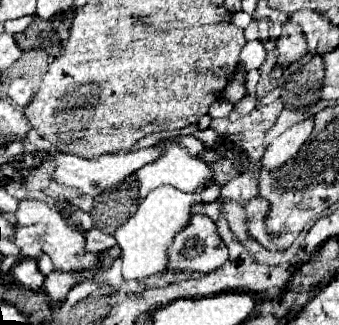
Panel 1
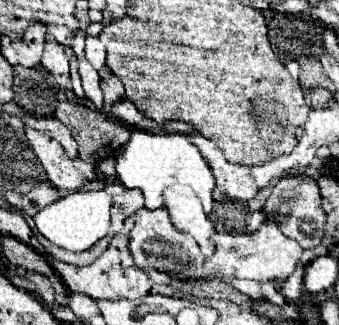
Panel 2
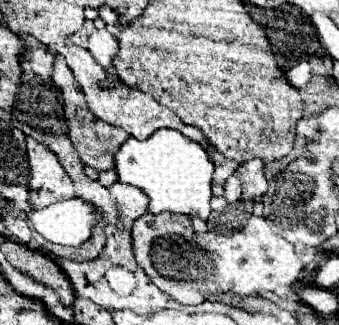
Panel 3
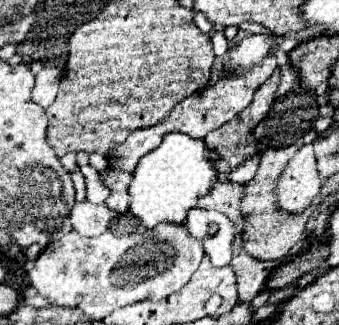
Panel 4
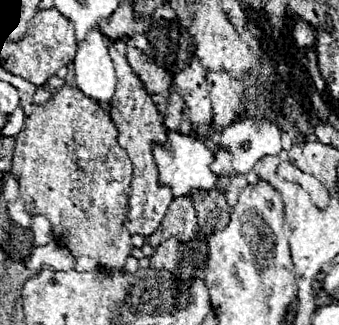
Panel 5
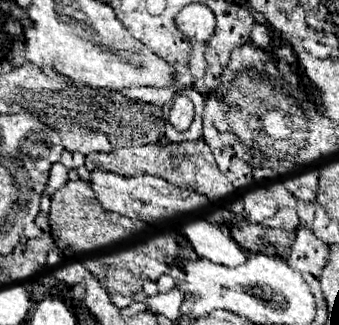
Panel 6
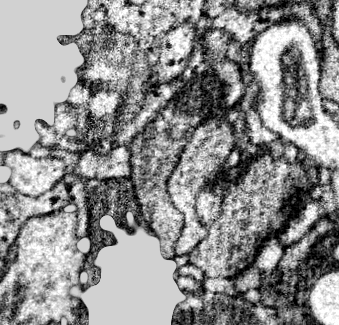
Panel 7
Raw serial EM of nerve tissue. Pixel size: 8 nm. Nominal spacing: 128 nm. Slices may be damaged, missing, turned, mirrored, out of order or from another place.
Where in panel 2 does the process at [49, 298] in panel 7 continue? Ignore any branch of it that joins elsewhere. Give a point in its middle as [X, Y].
[168, 256]

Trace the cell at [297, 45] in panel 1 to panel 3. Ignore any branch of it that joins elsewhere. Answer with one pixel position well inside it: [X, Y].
[96, 143]

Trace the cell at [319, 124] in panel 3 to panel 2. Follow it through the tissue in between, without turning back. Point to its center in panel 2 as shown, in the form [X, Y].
[295, 205]

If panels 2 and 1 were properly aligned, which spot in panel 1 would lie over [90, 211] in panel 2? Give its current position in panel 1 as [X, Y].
[248, 211]

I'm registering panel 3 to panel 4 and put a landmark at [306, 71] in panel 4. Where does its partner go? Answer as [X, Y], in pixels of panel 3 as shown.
[32, 71]

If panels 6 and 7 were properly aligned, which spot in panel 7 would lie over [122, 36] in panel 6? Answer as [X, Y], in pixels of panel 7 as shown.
[39, 231]

